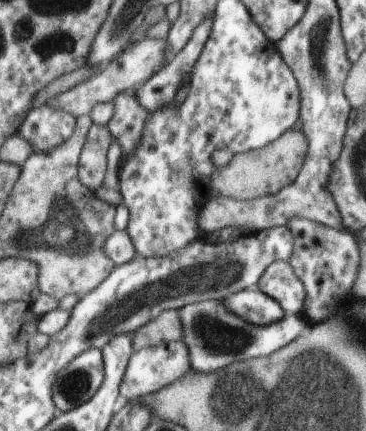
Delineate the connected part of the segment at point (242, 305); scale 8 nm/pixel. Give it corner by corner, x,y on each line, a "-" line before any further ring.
258,285
241,290
238,294
222,301
236,316
258,326
275,323
286,315
280,305
265,295

